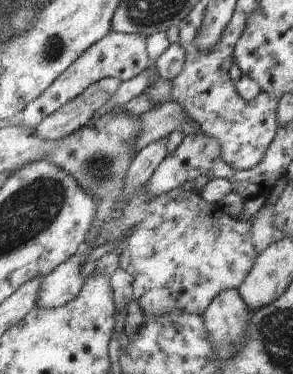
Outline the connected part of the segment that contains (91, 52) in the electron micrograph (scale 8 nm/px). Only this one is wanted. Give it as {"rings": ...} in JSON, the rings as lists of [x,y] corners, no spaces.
{"rings":[[[111,32],[101,41],[89,47],[73,65],[64,71],[53,85],[22,111],[21,127],[37,127],[44,119],[59,111],[63,105],[79,97],[88,87],[105,78],[117,78],[121,81],[129,81],[137,75],[141,75],[151,64],[148,54],[147,37],[145,35],[124,34]]]}

